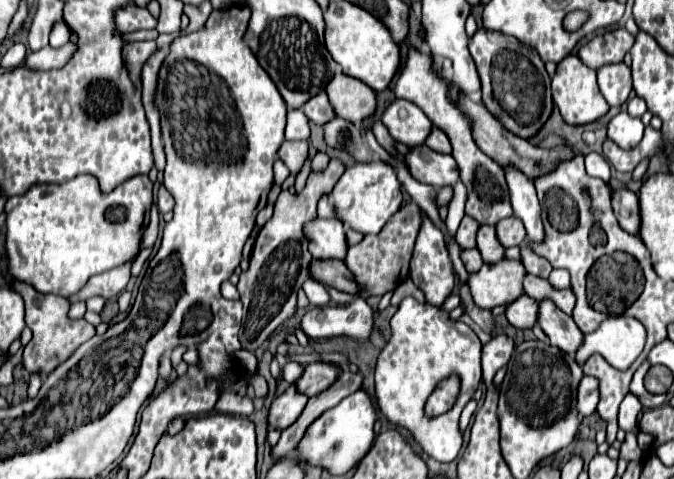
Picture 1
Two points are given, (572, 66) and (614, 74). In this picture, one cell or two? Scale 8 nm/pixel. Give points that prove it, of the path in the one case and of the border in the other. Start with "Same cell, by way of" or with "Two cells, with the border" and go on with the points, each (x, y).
Two cells, with the border (597, 72), (597, 88), (600, 88), (600, 91), (602, 92), (604, 99), (608, 102), (608, 105), (610, 105), (611, 107)

